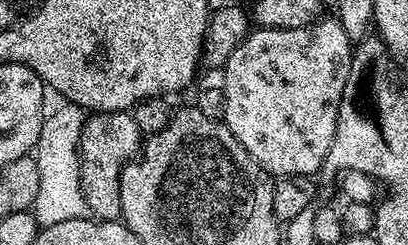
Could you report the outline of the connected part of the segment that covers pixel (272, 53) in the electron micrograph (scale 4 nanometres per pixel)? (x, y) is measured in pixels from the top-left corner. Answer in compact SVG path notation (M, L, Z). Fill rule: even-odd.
M326 16L321 20L305 26L304 28L292 28L291 30L264 30L255 29L240 45L228 56L225 64L226 79L228 80L228 104L226 105L226 117L224 119L227 128L232 132L240 144L255 160L265 168L271 176L289 176L292 174L317 175L322 169L328 148L332 148L332 140L336 132L336 116L340 108L340 100L344 96L344 84L348 84L348 72L352 57L352 44L344 32L344 28L333 17Z

